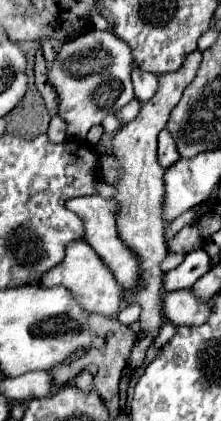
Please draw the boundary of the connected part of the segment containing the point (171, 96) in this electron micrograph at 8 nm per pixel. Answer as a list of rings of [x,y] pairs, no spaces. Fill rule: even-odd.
[[[194,50],[186,56],[180,70],[170,74],[158,74],[158,88],[156,94],[140,104],[138,116],[120,128],[112,140],[112,156],[120,162],[120,180],[114,184],[116,194],[112,200],[118,204],[116,214],[116,226],[120,240],[138,256],[140,260],[140,290],[124,290],[124,300],[128,304],[138,304],[142,308],[140,312],[140,330],[144,332],[144,338],[136,338],[134,348],[126,360],[126,368],[136,372],[146,358],[146,350],[150,348],[152,340],[158,336],[158,330],[162,326],[162,314],[160,314],[160,302],[162,302],[162,270],[160,262],[166,258],[168,248],[164,242],[164,220],[160,212],[162,196],[164,196],[164,168],[158,164],[156,158],[156,144],[160,130],[166,128],[166,122],[170,118],[170,112],[180,102],[184,88],[194,80],[198,66],[202,60],[202,52]]]

